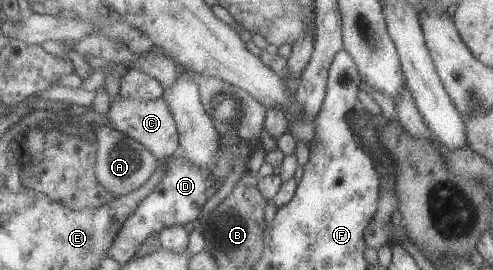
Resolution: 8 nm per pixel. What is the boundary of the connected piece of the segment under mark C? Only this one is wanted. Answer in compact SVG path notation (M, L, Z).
M117 94L113 100L109 100L109 108L105 112L110 127L148 147L160 162L180 152L176 122L163 97L140 102L122 98Z

